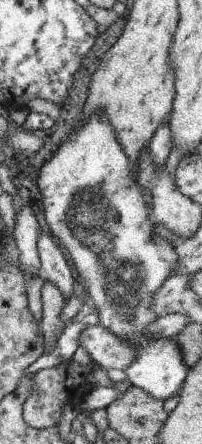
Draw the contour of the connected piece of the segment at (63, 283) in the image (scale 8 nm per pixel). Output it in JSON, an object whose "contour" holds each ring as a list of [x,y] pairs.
{"contour":[[[40,228],[36,239],[36,252],[43,278],[57,286],[63,299],[67,299],[72,294],[75,279],[71,276],[71,270],[63,258],[60,246],[57,246],[51,234],[41,232]]]}

